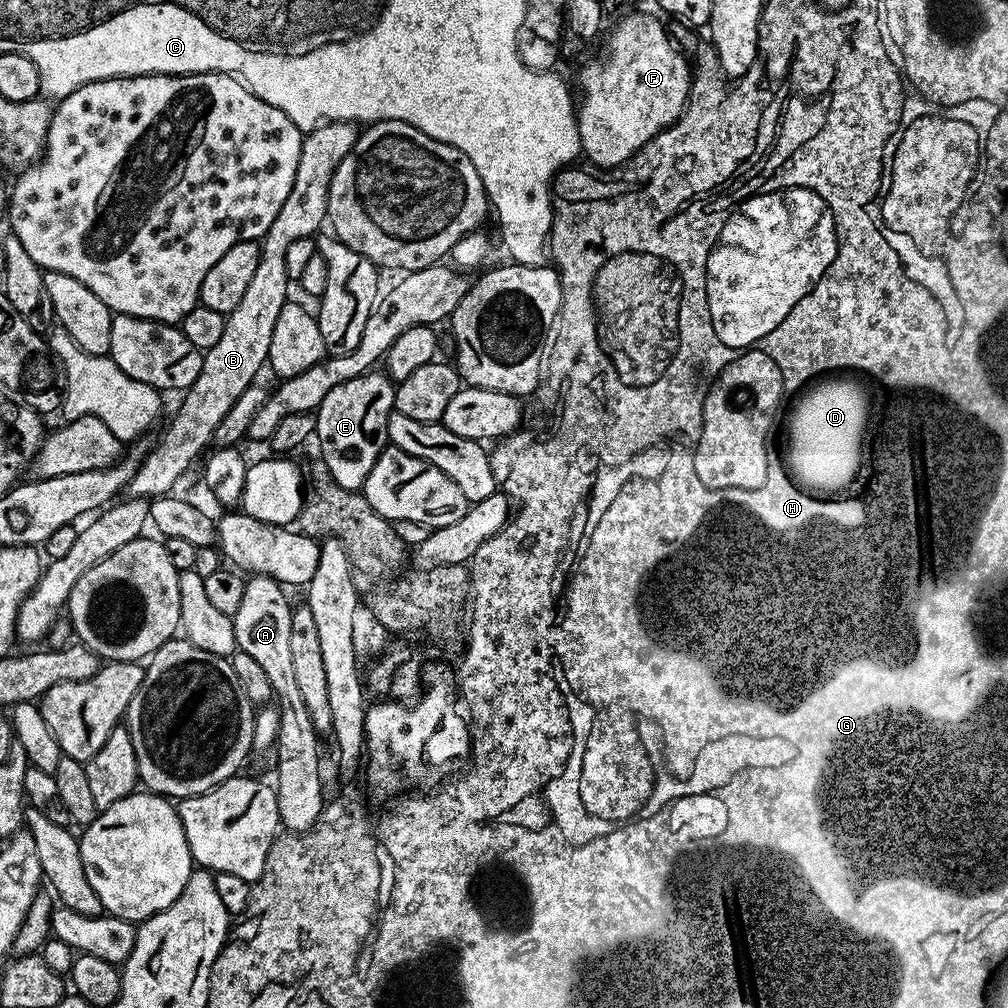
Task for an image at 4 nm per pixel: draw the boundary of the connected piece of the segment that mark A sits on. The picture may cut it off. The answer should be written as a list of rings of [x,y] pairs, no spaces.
[[[253,575],[245,581],[242,602],[233,616],[236,645],[239,651],[257,660],[269,679],[276,707],[279,710],[279,726],[276,735],[275,751],[280,751],[280,761],[276,764],[276,780],[274,787],[278,798],[280,823],[289,833],[307,832],[313,828],[324,813],[326,795],[324,784],[320,781],[320,740],[314,722],[310,722],[310,710],[302,699],[302,692],[295,681],[295,669],[291,659],[290,622],[292,621],[292,606],[284,594],[285,589],[279,581],[271,576]]]

